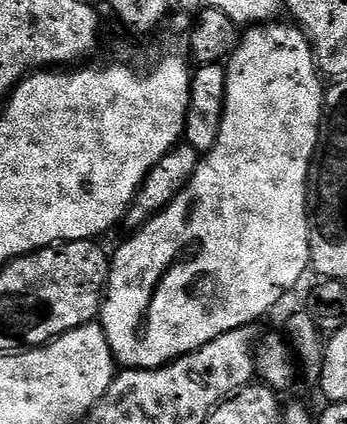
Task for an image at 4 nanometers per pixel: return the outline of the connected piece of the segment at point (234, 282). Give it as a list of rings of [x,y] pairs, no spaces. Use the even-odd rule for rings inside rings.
[[[271,21],[261,25],[254,25],[249,28],[250,31],[241,36],[238,40],[237,47],[234,48],[234,54],[228,60],[226,67],[226,115],[222,118],[220,125],[220,137],[216,141],[216,145],[210,150],[205,152],[199,158],[198,168],[196,173],[188,181],[188,185],[182,190],[177,197],[172,200],[167,207],[161,211],[160,214],[152,216],[143,227],[137,228],[136,233],[131,239],[126,239],[118,247],[118,252],[113,252],[110,260],[110,280],[106,282],[106,293],[102,301],[102,310],[100,312],[100,326],[103,333],[108,337],[108,345],[114,354],[114,362],[119,368],[133,369],[139,371],[140,369],[152,369],[153,367],[163,367],[166,363],[171,363],[174,359],[179,359],[181,355],[192,353],[196,349],[200,349],[204,345],[208,345],[216,337],[220,337],[224,333],[228,333],[232,329],[240,329],[241,327],[248,327],[257,324],[258,318],[261,315],[266,315],[282,298],[285,297],[286,291],[290,291],[302,279],[302,274],[305,273],[306,267],[311,266],[310,261],[310,215],[308,214],[308,180],[310,177],[310,163],[314,159],[314,150],[318,144],[318,128],[322,126],[322,105],[324,102],[324,86],[322,87],[323,80],[320,78],[320,72],[314,61],[314,49],[302,28],[297,25],[291,25],[289,22],[282,23],[283,21]]]

